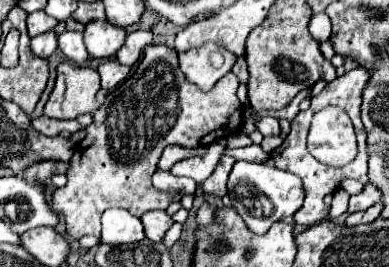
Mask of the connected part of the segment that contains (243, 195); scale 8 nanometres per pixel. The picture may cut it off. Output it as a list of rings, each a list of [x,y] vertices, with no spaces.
[[[240,160],[234,164],[228,178],[228,196],[232,198],[232,206],[242,216],[250,232],[264,234],[270,224],[294,216],[298,208],[302,208],[304,186],[302,180],[290,172],[278,170],[272,164],[256,164]]]

